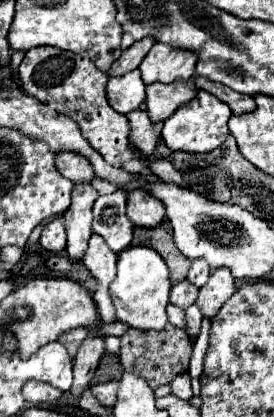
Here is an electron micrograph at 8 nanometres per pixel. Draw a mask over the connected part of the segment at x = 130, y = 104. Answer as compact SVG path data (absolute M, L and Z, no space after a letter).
M133 70L117 78L109 78L107 100L111 108L119 114L129 114L137 110L145 100L145 84L141 80L139 70Z

